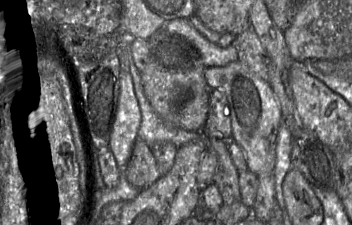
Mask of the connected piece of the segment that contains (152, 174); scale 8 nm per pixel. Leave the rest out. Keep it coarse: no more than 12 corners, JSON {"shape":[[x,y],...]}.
{"shape":[[134,143],[125,176],[140,191],[161,177],[150,147]]}

